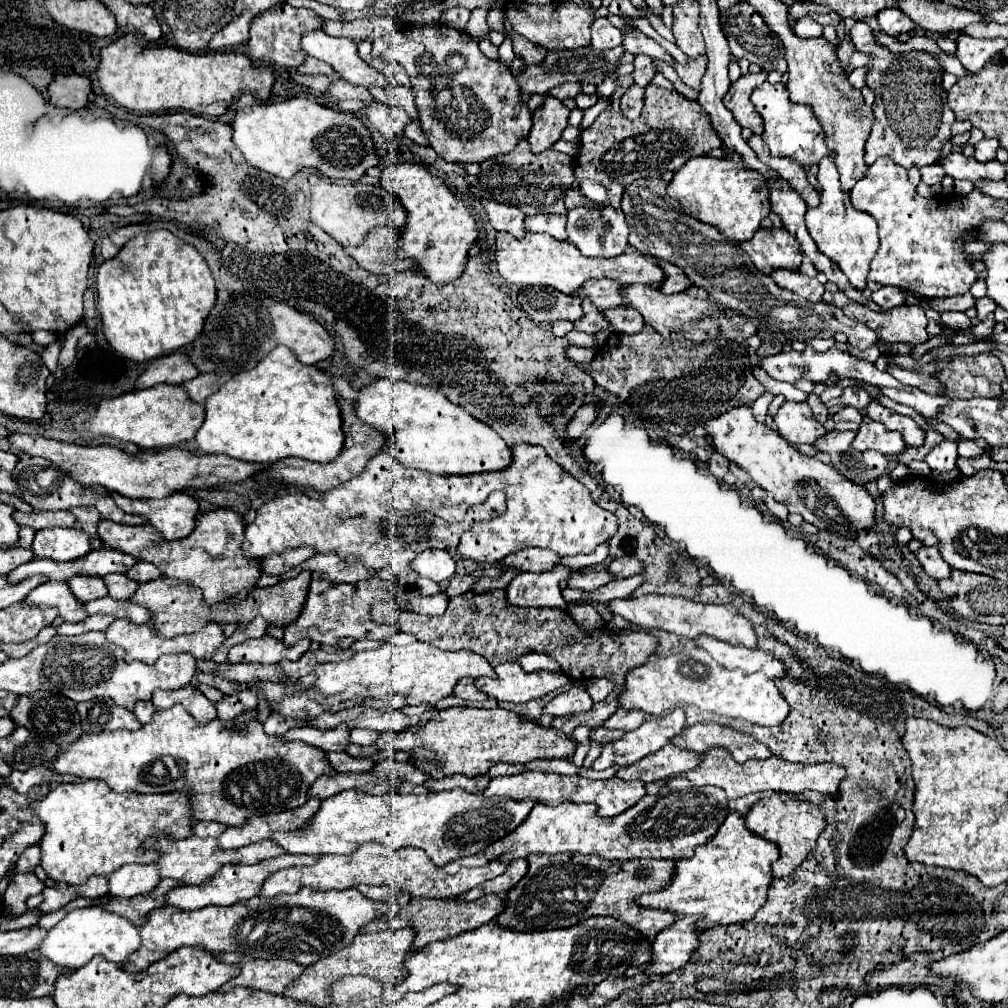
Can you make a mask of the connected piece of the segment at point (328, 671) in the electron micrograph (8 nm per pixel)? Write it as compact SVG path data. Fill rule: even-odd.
M413 642L409 646L393 646L383 644L377 650L369 652L357 652L349 660L341 662L327 662L315 666L317 680L313 684L315 692L319 694L337 694L345 692L349 686L363 686L363 698L385 698L385 686L389 686L391 692L403 694L407 706L417 704L433 704L453 692L453 686L459 678L481 678L481 676L495 676L493 666L481 658L479 654L471 650L457 650L457 652L445 652L441 648L435 648L431 644Z

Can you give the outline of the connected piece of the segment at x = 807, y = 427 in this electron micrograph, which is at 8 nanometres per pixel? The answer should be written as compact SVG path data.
M785 402L773 420L777 424L777 432L793 446L815 444L827 432L823 424L813 418L811 408L805 402Z

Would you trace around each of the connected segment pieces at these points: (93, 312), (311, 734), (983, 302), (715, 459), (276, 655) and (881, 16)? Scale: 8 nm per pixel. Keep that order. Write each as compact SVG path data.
M89 288L89 290L85 292L85 318L81 320L81 324L85 324L85 320L89 320L89 318L93 318L93 316L97 316L97 308L95 308L95 294L93 294L93 290Z
M297 726L291 728L283 736L285 742L305 742L311 744L323 752L343 752L345 746L349 744L349 730L345 730L343 726L337 726L333 730L317 730L317 728L309 728L309 726Z
M987 296L981 298L981 300L977 300L977 304L975 304L977 318L979 318L979 320L985 320L985 318L995 310L995 306L997 306L997 304L995 304L991 298L987 298Z
M713 454L711 456L711 460L709 460L709 470L711 470L711 474L717 478L717 480L723 480L723 476L729 472L729 460L725 458L725 456L721 456L721 454Z
M261 636L253 640L245 640L241 644L234 645L228 651L227 660L231 664L237 662L257 662L257 664L277 664L283 658L297 661L309 648L309 640L301 640L295 646L287 648L283 642L271 638L271 636Z
M885 8L875 18L877 18L881 30L889 36L899 36L903 32L911 32L917 26L917 24L913 24L913 20L909 16L901 14L901 10L897 10L897 8Z

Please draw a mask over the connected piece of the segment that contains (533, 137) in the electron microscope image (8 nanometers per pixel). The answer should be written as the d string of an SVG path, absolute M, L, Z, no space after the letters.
M547 96L543 106L533 112L533 126L529 132L533 154L551 148L551 144L561 138L561 132L567 128L569 112L571 110L555 96Z

